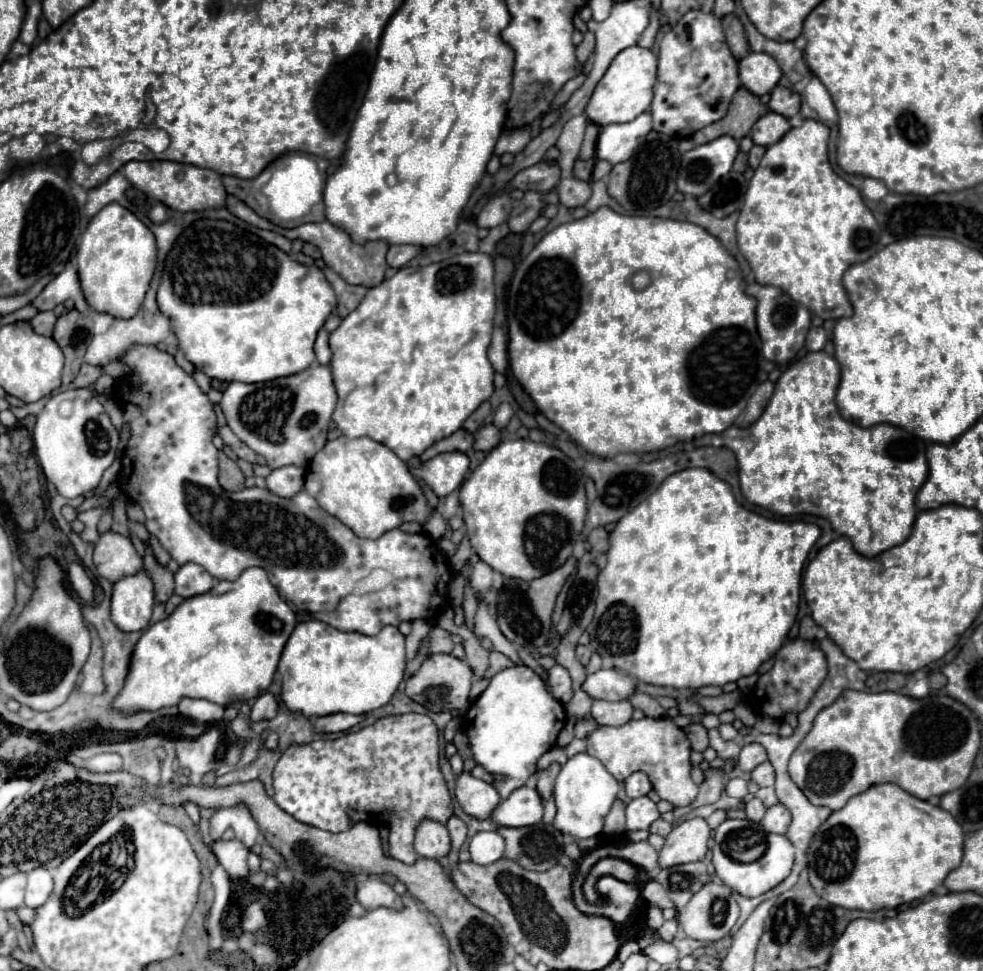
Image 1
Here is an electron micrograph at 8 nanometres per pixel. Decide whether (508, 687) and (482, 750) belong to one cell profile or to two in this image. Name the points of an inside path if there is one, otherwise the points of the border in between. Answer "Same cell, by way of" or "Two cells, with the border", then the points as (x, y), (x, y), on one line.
Same cell, by way of (500, 719)

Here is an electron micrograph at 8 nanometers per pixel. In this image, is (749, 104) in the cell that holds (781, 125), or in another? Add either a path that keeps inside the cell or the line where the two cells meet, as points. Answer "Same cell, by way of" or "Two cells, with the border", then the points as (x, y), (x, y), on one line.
Two cells, with the border (750, 135), (752, 127), (755, 125), (755, 122), (757, 122), (757, 120), (759, 120), (761, 116), (764, 116), (767, 110)

